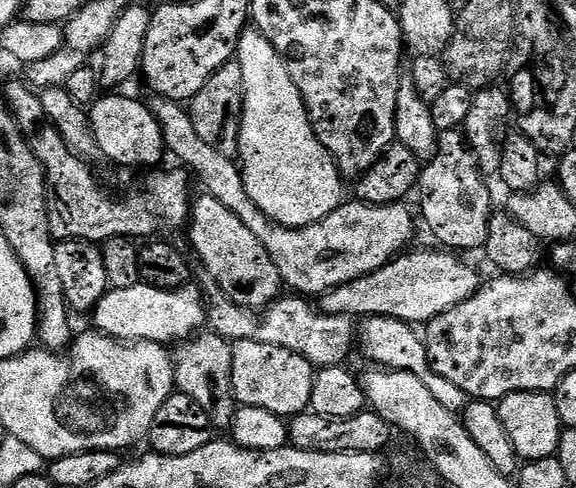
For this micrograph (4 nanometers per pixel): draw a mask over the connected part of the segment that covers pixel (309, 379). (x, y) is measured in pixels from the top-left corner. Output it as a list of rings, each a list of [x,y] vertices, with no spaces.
[[[254,338],[232,343],[231,384],[241,406],[263,408],[286,420],[310,409],[313,400],[315,367],[299,352],[275,344],[263,344]]]

